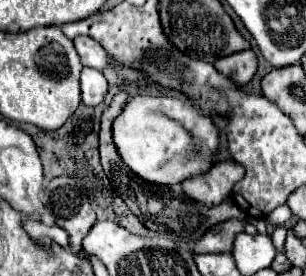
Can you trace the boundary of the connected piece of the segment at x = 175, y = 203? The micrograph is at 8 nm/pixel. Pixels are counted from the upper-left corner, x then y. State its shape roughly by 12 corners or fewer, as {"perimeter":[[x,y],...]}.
{"perimeter":[[102,114],[100,160],[114,192],[152,232],[198,242],[206,230],[246,214],[232,198],[204,206],[180,186],[152,186],[124,166]]}

